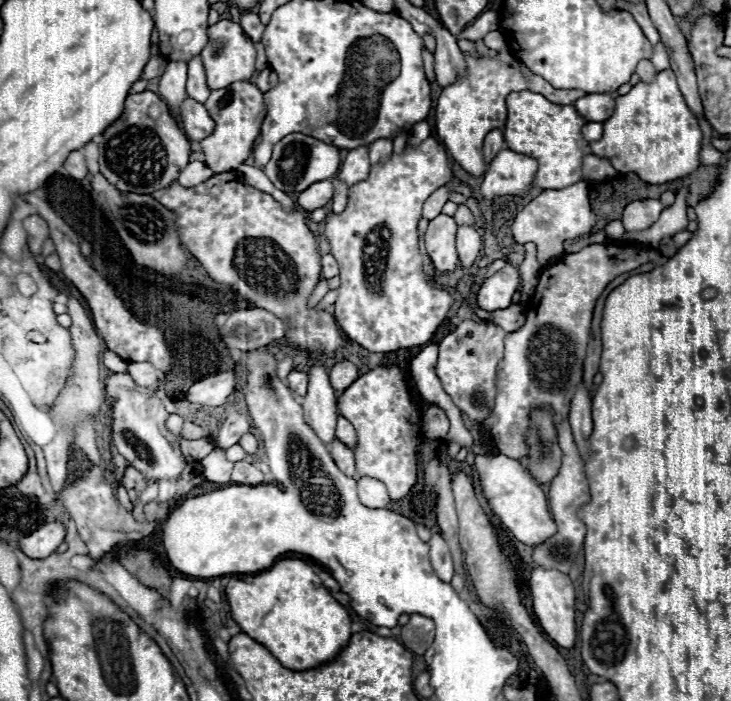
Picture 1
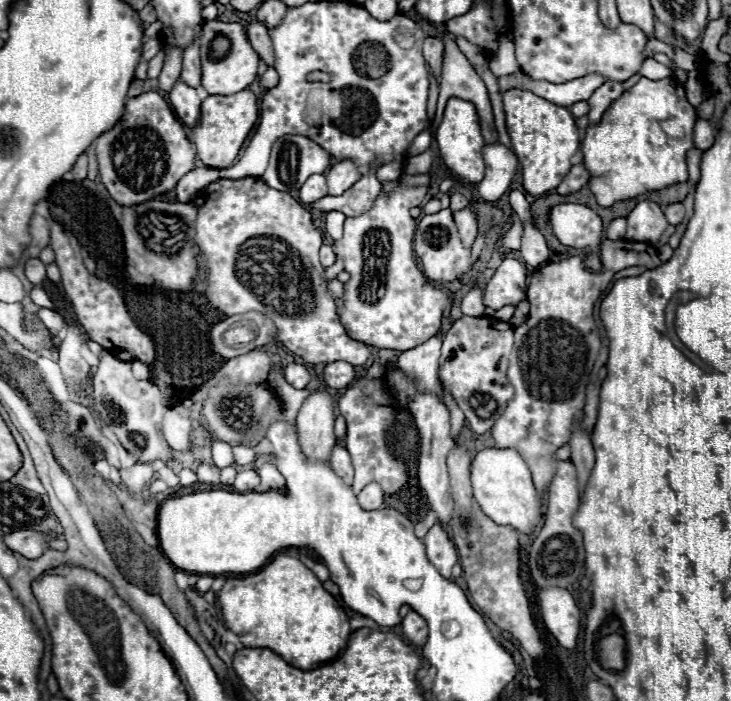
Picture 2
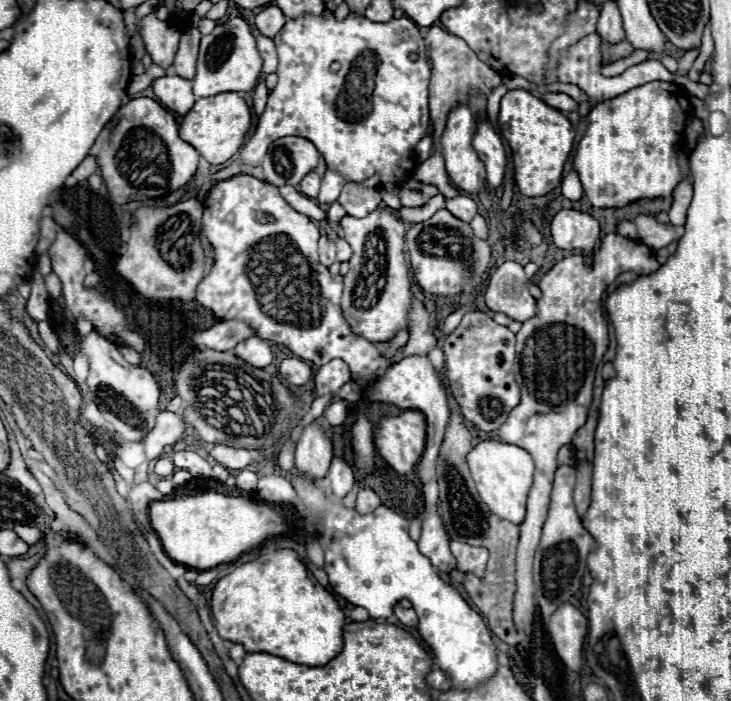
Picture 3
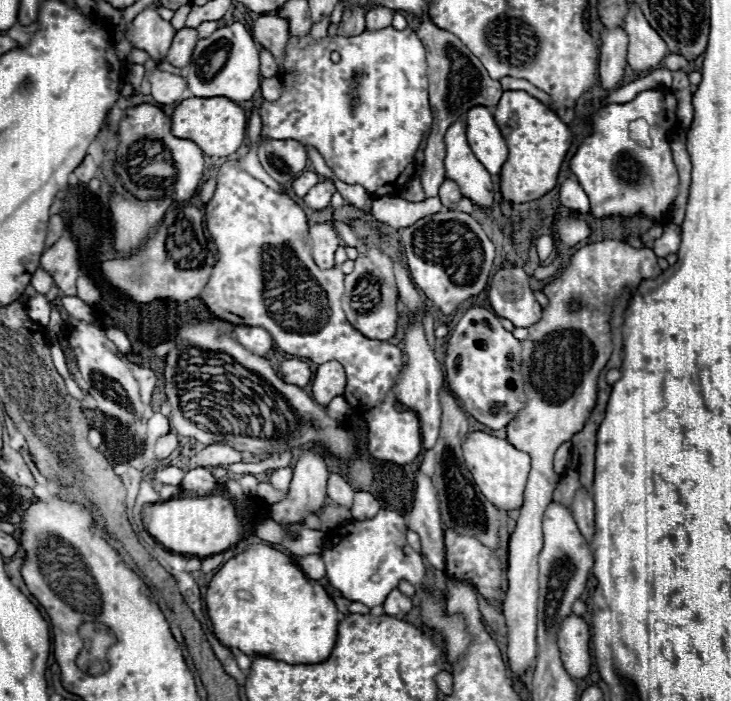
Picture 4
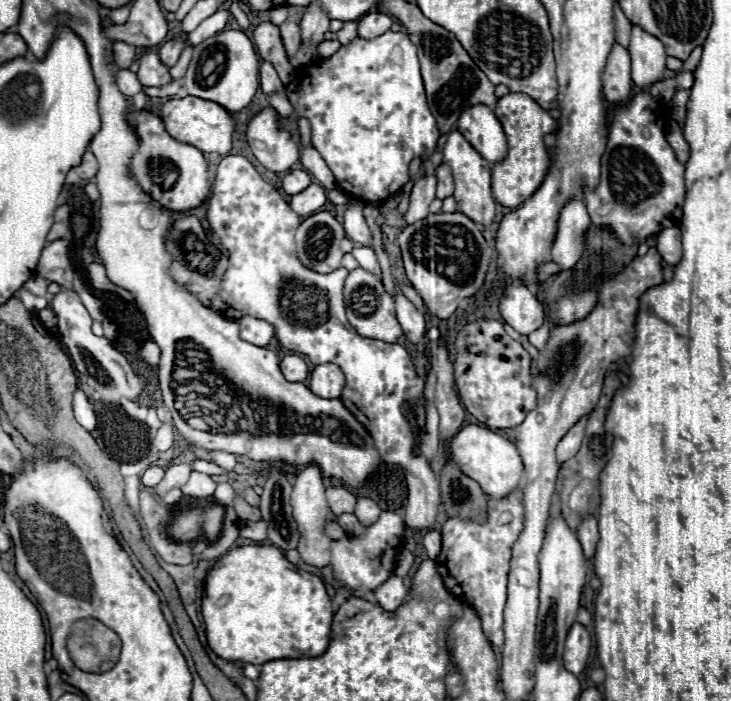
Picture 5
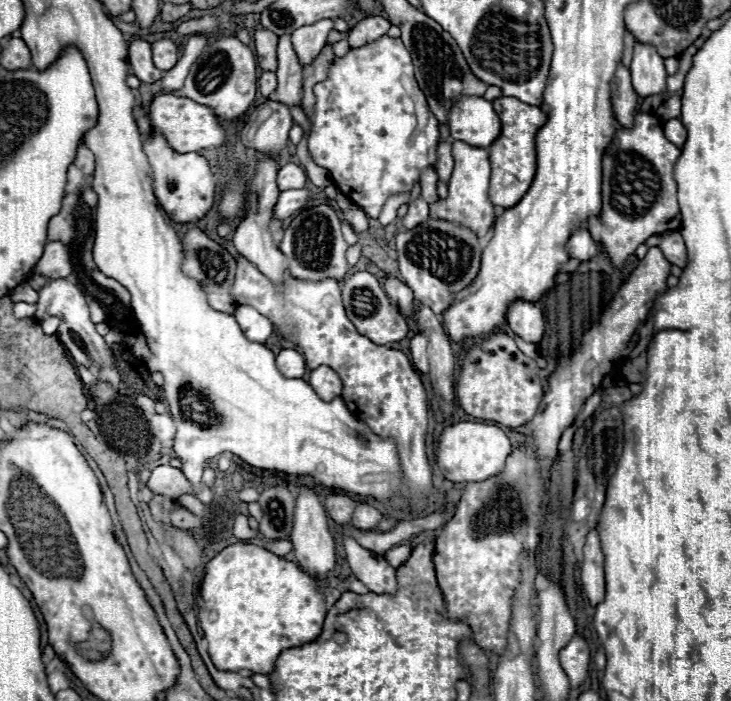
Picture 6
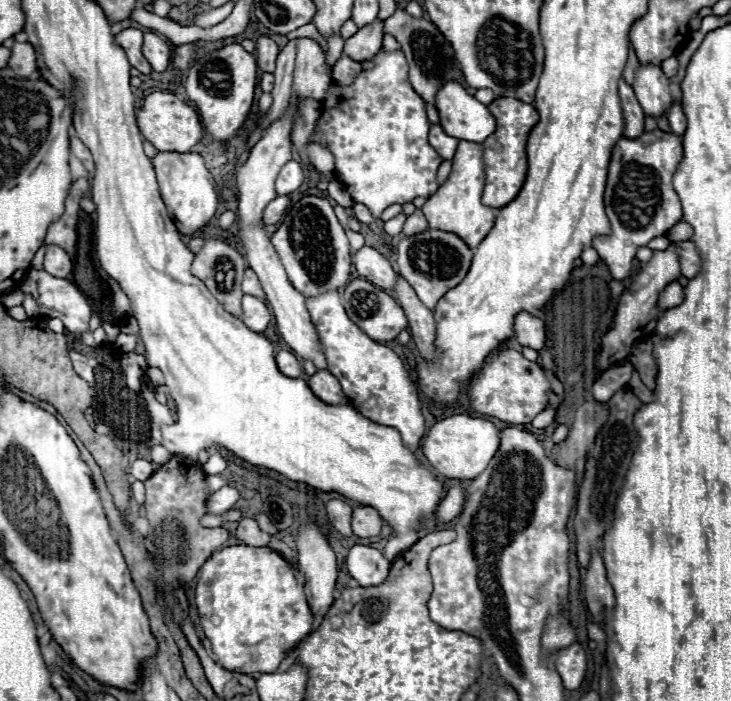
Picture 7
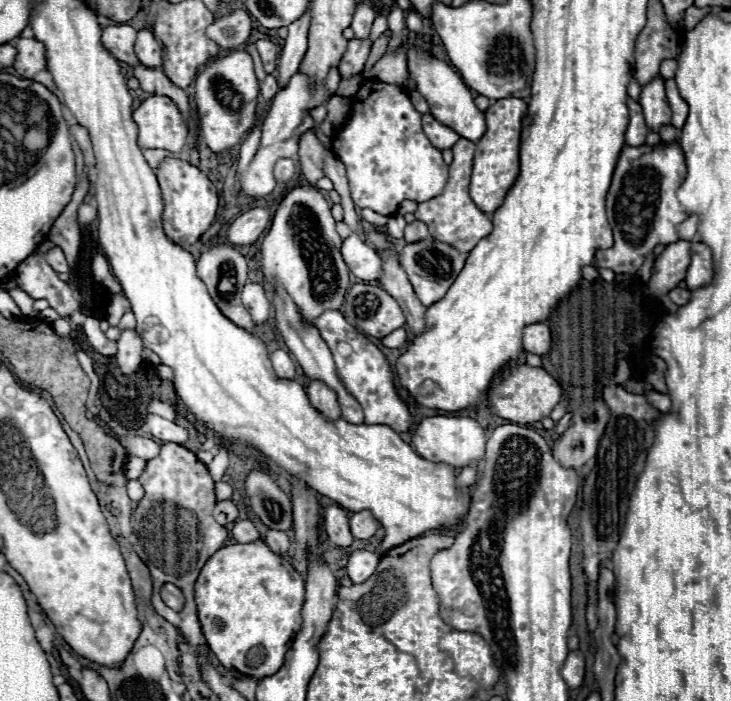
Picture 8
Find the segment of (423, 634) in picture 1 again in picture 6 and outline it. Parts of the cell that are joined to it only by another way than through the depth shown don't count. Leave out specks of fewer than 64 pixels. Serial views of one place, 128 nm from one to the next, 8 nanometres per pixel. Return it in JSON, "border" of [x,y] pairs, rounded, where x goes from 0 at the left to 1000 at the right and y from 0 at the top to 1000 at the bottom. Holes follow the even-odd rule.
{"border":[[[471,767],[473,799],[479,805],[482,819],[514,847],[536,847],[542,845],[542,813],[528,802],[523,790],[492,779],[484,767]]]}

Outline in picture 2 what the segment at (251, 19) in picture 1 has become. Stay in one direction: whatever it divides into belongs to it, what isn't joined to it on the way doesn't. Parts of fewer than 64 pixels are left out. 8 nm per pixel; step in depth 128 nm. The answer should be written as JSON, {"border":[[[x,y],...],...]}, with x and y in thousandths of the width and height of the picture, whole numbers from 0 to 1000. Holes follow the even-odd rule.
{"border":[[[345,31],[339,37],[339,54],[345,68],[353,74],[353,80],[367,91],[375,94],[375,74],[372,74],[372,57],[367,51],[367,40],[356,31]]]}

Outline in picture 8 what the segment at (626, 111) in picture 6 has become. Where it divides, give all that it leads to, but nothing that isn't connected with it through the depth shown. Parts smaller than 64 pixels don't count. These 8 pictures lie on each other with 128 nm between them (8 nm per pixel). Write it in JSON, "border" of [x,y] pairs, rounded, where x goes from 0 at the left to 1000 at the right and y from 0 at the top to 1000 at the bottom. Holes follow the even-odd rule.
{"border":[[[859,140],[859,154],[862,154],[862,177],[856,185],[856,205],[881,205],[884,203],[884,191],[886,191],[886,180],[881,177],[881,163],[873,146]]]}

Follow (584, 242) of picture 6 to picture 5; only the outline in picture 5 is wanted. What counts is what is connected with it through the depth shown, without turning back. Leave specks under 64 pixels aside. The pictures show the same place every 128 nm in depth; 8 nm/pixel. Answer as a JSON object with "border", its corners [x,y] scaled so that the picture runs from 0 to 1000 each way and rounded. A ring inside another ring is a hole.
{"border":[[[782,285],[769,297],[763,314],[763,334],[755,351],[755,374],[766,377],[772,385],[782,382],[799,359],[802,331],[807,325],[807,308],[796,285]]]}

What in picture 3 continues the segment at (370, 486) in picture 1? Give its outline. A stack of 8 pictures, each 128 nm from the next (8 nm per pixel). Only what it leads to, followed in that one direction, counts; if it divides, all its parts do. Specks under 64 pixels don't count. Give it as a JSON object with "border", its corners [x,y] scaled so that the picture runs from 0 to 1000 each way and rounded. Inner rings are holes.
{"border":[[[495,696],[495,699],[490,702],[490,710],[487,710],[487,730],[490,730],[490,733],[512,730],[517,722],[520,722],[520,710],[512,705],[512,699]]]}

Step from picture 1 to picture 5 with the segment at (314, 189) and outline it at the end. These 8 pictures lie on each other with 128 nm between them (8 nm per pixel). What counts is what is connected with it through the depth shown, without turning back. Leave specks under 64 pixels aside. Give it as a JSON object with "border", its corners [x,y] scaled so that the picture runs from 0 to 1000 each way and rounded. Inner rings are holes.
{"border":[[[399,243],[399,245],[391,245],[386,254],[386,271],[391,277],[408,277],[424,262],[427,262],[427,251],[419,243]]]}

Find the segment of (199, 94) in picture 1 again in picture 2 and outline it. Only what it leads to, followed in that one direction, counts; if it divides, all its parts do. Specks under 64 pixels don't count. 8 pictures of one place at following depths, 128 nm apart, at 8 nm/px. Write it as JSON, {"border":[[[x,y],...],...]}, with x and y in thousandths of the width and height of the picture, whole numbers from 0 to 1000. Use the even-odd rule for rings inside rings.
{"border":[[[268,54],[268,57],[263,57],[263,63],[257,63],[257,68],[252,71],[252,80],[249,80],[249,106],[246,106],[246,114],[254,117],[263,126],[271,126],[274,114],[276,114],[271,68],[274,68],[274,63],[271,63],[271,54]]]}

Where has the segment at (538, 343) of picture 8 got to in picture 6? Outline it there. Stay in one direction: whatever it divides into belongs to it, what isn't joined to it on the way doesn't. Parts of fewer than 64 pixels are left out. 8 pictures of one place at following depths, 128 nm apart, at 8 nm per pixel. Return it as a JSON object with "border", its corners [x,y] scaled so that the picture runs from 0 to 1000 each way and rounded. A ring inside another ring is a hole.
{"border":[[[717,428],[700,431],[700,437],[695,439],[695,448],[692,448],[692,456],[695,456],[695,465],[700,468],[700,474],[706,479],[711,479],[714,485],[728,488],[728,491],[736,491],[741,485],[744,448],[733,434],[717,431]]]}

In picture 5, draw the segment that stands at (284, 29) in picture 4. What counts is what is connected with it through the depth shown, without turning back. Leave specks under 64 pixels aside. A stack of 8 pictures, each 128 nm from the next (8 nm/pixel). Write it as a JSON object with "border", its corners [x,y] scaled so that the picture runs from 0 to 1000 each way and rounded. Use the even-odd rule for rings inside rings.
{"border":[[[358,31],[356,37],[350,37],[345,51],[347,51],[350,68],[353,68],[353,77],[358,80],[358,86],[369,88],[378,97],[383,114],[389,120],[394,120],[402,111],[402,106],[399,106],[402,97],[391,83],[391,71],[389,71],[389,63],[383,54],[383,43],[369,31]]]}

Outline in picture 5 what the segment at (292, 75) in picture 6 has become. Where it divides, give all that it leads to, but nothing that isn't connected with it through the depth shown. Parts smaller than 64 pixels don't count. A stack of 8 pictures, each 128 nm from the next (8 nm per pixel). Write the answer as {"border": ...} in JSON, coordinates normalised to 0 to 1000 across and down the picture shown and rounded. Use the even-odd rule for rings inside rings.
{"border":[[[391,31],[383,37],[383,49],[386,49],[389,68],[391,68],[391,80],[397,86],[410,68],[410,37],[405,31]]]}

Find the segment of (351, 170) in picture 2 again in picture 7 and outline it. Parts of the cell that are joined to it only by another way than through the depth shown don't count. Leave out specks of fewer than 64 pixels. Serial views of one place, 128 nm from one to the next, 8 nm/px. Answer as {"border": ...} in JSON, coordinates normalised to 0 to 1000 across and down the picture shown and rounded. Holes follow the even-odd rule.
{"border":[[[378,280],[378,285],[372,285],[367,291],[367,297],[361,297],[361,302],[358,302],[358,320],[361,322],[380,320],[389,311],[394,294],[397,294],[397,282],[394,280]]]}

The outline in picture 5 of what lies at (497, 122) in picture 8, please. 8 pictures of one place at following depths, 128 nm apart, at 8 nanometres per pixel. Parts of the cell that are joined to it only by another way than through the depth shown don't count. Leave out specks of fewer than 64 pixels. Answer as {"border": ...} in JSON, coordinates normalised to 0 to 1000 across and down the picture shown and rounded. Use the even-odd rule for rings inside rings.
{"border":[[[698,131],[681,140],[676,160],[689,183],[695,220],[689,228],[673,237],[673,280],[681,291],[700,297],[722,285],[722,280],[728,280],[728,274],[733,274],[733,268],[741,262],[752,237],[752,220],[744,208],[744,194],[761,185],[761,171],[728,140],[709,131]]]}

